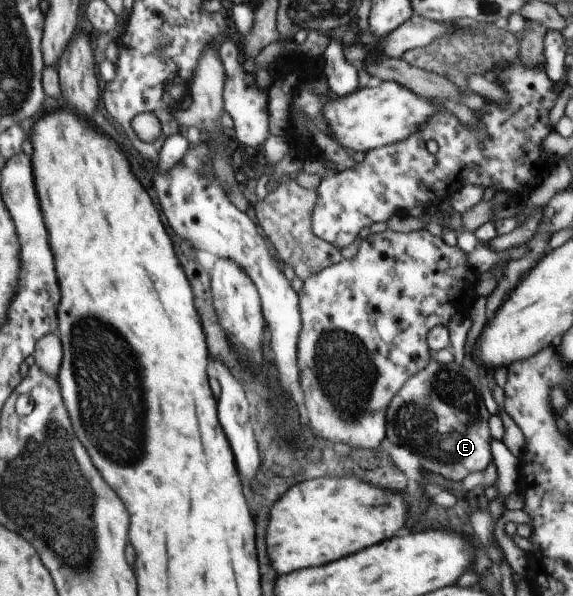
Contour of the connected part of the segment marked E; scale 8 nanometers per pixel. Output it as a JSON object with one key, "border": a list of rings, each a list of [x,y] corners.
{"border":[[[430,358],[422,370],[413,374],[396,393],[387,412],[388,438],[396,446],[408,446],[422,460],[428,460],[430,472],[458,483],[470,472],[484,470],[490,464],[490,414],[482,402],[476,369],[466,369],[451,361],[439,364]]]}

